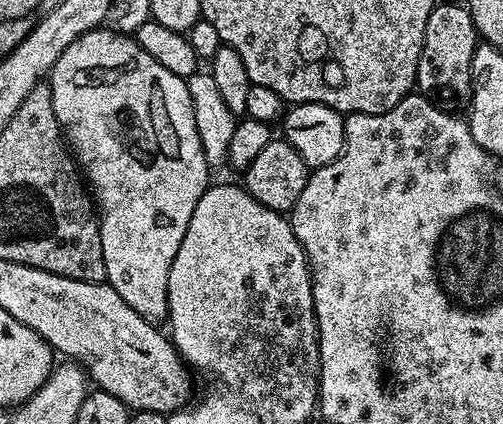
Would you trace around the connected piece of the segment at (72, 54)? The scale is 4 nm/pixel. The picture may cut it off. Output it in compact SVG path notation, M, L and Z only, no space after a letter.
M110 27L89 29L77 37L48 74L58 126L100 210L106 281L140 319L155 323L167 320L168 271L172 271L172 259L180 251L192 211L212 181L212 166L206 162L196 131L192 95L188 95L186 83L187 78L172 75L168 67L156 63L133 36Z

